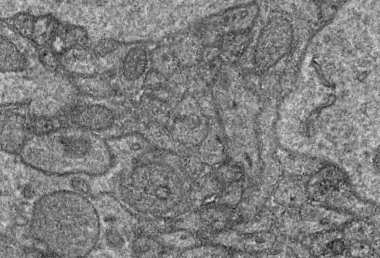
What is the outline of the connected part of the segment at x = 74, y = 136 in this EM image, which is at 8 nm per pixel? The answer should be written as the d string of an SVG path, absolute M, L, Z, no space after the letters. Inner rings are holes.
M61 124L48 133L32 134L24 142L19 155L26 164L53 174L85 172L99 175L112 163L112 155L104 139L88 130Z

